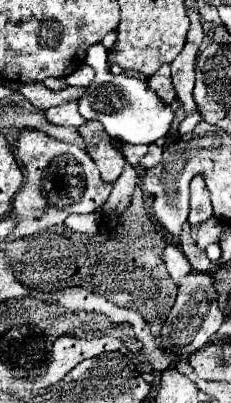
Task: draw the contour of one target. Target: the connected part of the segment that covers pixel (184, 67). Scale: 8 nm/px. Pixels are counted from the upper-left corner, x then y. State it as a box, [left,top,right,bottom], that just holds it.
[170,35,204,113]

